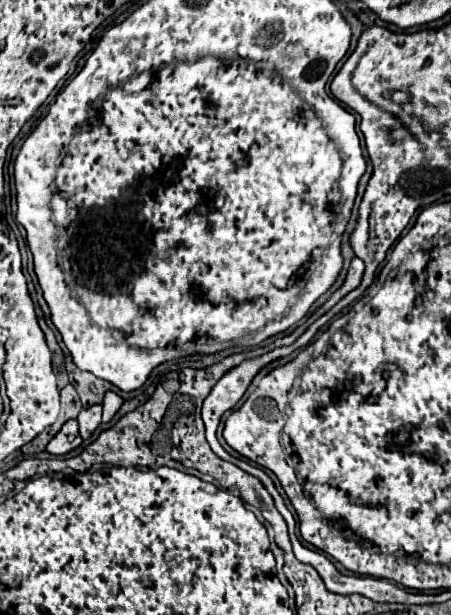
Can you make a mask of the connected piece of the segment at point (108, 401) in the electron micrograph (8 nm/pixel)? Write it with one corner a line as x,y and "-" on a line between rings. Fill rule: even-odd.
106,393
106,397
104,397
104,403
102,403
102,407
104,407
104,415
102,415
102,421
104,423
108,423
108,421
112,421
112,417
118,413
118,409
122,407
122,397
118,395
118,393

